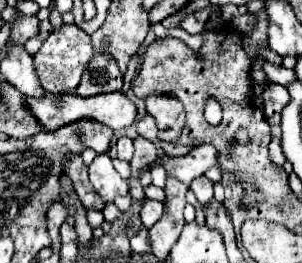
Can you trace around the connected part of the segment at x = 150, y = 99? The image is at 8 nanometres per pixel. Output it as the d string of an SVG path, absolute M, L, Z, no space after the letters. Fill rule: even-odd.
M151 94L147 96L145 106L159 124L159 138L165 142L175 142L175 136L179 136L183 128L183 104L169 94Z

